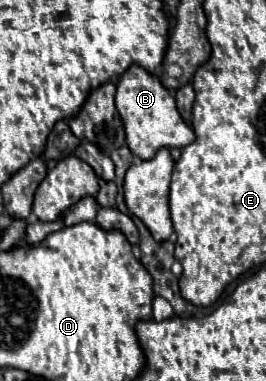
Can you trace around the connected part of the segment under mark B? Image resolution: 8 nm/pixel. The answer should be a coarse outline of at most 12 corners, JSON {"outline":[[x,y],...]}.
{"outline":[[131,65],[115,105],[141,159],[195,141],[171,91]]}

